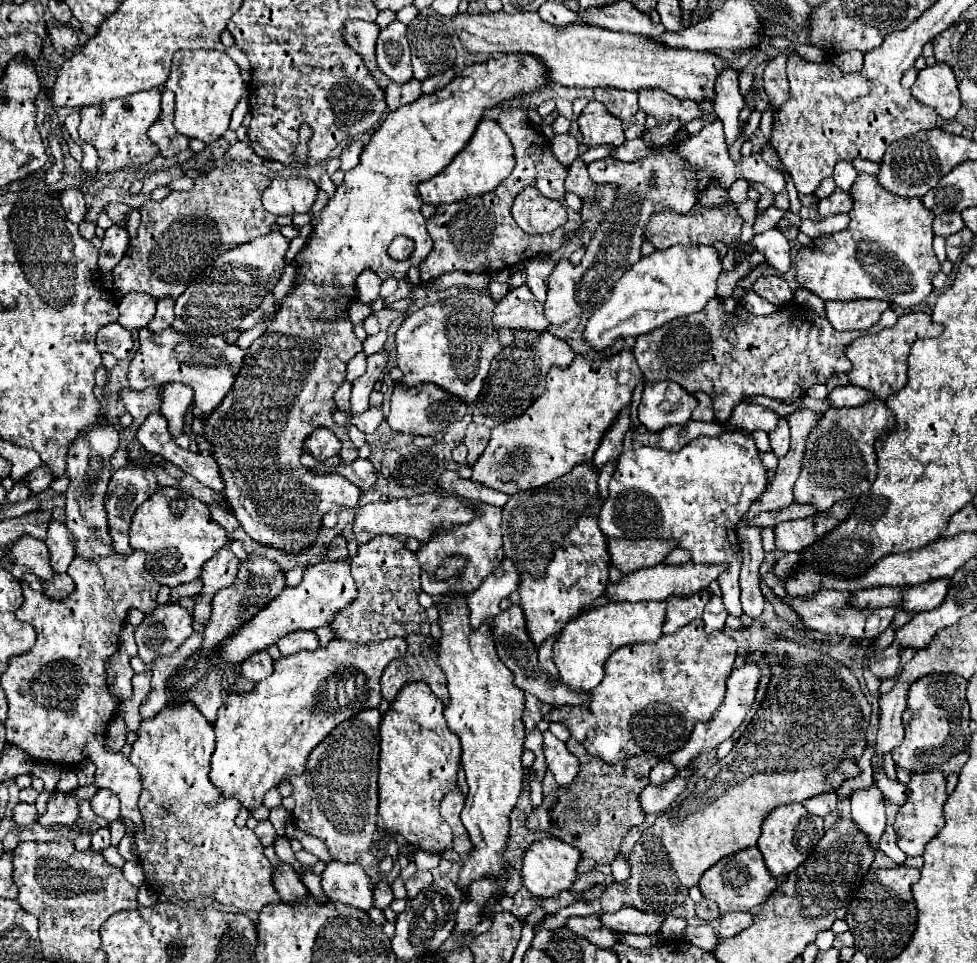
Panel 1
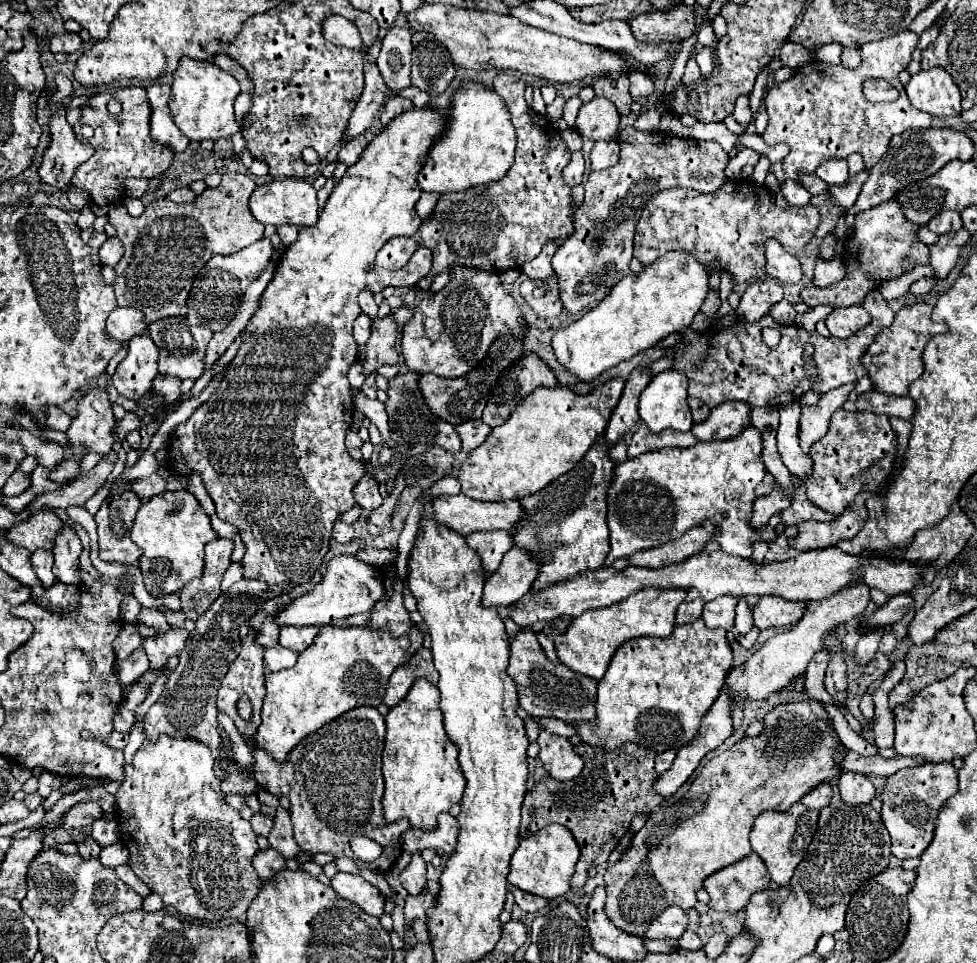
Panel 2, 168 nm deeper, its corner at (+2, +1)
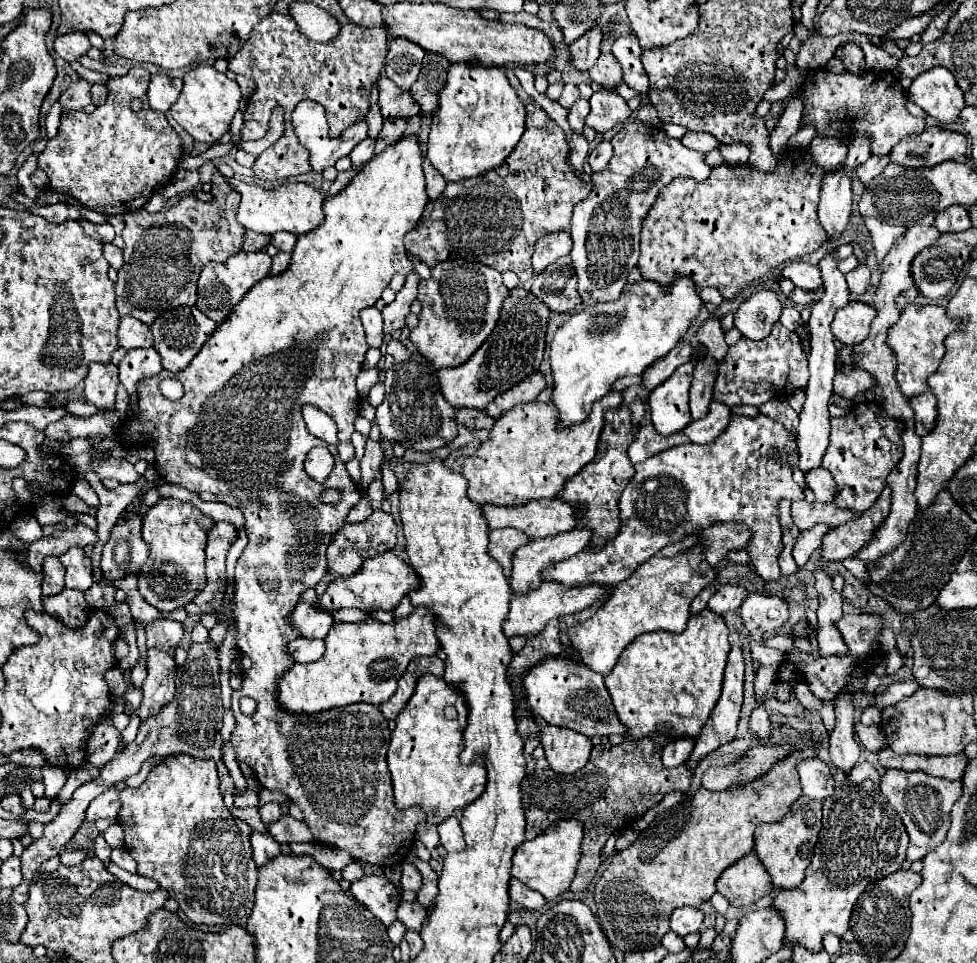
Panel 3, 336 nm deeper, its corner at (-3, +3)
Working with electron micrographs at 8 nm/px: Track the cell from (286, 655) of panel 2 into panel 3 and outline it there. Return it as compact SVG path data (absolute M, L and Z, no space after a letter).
M302 637L294 639L288 643L288 655L296 661L296 663L312 663L318 661L318 657L322 657L322 641L314 639L314 641L306 641Z

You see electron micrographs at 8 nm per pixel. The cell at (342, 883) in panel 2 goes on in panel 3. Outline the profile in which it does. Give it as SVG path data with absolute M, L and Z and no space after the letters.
M364 875L362 879L352 881L350 895L368 907L384 925L392 925L396 921L398 893L384 875Z

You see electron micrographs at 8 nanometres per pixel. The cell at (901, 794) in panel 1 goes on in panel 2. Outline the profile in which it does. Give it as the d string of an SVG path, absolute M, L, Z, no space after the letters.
M823 703L823 709L825 709L829 721L833 723L833 729L837 731L839 741L841 741L847 749L857 751L857 753L861 753L861 755L877 755L877 747L869 745L861 735L857 735L857 733L851 729L851 725L847 723L847 719L843 717L843 713L841 713L833 703Z

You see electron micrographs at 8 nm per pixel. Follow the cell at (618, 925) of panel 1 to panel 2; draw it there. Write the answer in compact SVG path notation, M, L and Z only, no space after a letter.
M673 905L673 907L667 907L649 927L647 931L647 939L665 939L665 937L671 937L671 939L679 939L685 931L687 931L687 925L689 925L689 917L687 917L687 911Z

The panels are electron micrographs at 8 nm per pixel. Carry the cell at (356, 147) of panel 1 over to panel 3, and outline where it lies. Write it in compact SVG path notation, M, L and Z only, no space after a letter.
M364 139L360 145L356 145L354 147L354 151L348 155L350 157L350 161L352 161L352 165L356 165L356 167L360 167L360 165L364 165L366 161L370 161L372 159L372 155L374 155L374 139Z

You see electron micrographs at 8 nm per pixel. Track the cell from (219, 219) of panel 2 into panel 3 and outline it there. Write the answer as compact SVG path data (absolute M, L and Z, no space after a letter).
M216 171L212 177L212 201L208 203L202 203L194 197L182 197L168 211L162 213L148 213L146 209L126 213L124 215L126 227L122 231L124 265L118 271L118 281L116 281L116 305L120 315L130 315L150 325L158 315L162 315L168 309L194 305L196 281L200 277L204 263L226 261L230 255L242 251L246 229L236 219L238 205L240 205L240 193L234 191L228 183L224 183L222 175Z

